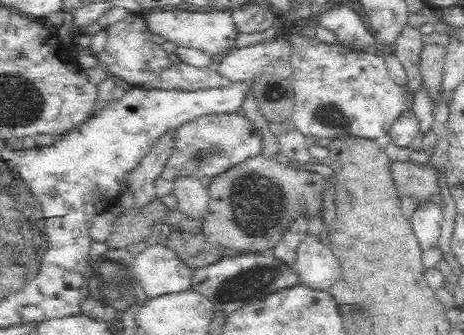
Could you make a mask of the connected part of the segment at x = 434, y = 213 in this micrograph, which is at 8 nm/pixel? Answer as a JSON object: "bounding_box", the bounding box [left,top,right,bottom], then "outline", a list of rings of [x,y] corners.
{"bounding_box":[412,199,443,250],"outline":[[[429,199],[420,202],[419,208],[412,214],[412,227],[417,235],[421,250],[429,250],[439,244],[443,213],[441,204]]]}

